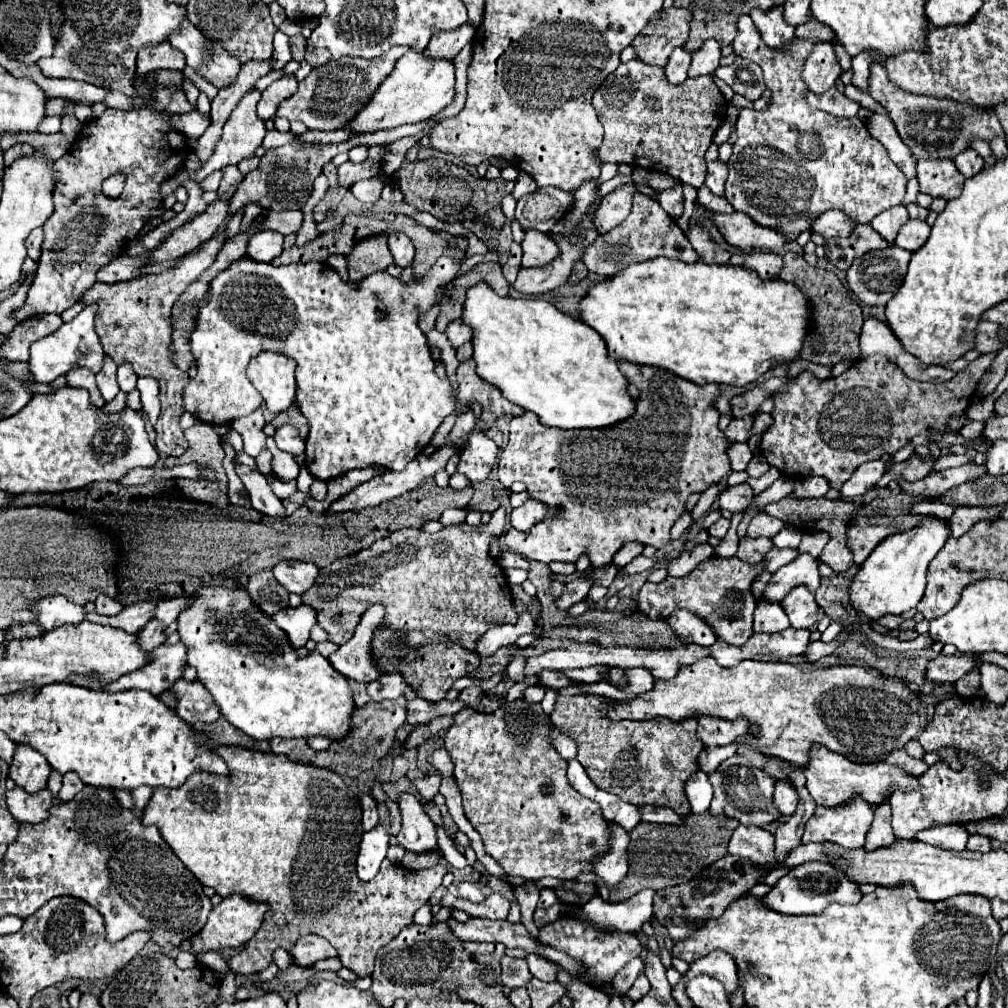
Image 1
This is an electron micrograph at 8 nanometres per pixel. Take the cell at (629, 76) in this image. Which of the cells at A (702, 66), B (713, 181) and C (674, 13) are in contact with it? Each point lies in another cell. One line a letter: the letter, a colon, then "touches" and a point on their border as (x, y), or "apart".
A: touches (699, 76)
B: touches (706, 173)
C: touches (649, 64)

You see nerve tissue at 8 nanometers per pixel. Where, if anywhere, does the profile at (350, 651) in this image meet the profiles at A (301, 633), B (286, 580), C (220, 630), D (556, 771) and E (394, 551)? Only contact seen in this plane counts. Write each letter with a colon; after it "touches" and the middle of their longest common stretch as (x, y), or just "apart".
A: apart
B: apart
C: touches (336, 669)
D: apart
E: touches (352, 636)

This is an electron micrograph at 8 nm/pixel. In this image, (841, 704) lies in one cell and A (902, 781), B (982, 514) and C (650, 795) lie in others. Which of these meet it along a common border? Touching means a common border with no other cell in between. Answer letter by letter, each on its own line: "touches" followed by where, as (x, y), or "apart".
A: touches (838, 754)
B: apart
C: touches (644, 719)

